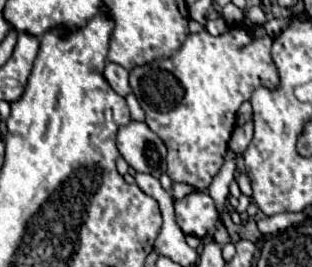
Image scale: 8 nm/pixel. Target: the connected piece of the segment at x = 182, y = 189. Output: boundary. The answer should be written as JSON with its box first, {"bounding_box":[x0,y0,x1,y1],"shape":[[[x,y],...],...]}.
{"bounding_box":[171,182,199,200],"shape":[[[177,182],[171,186],[171,196],[173,196],[173,200],[181,200],[181,198],[193,194],[193,192],[199,192],[199,188],[193,188],[193,186],[189,186],[189,184],[177,184]]]}

